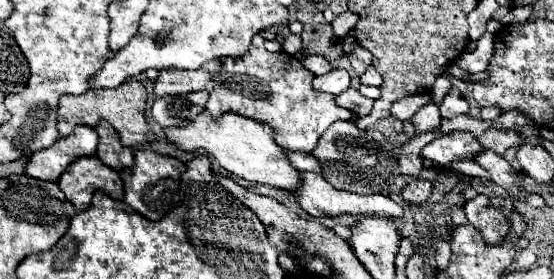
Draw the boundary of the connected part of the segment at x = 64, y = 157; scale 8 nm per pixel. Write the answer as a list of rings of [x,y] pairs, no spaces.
[[[76,126],[66,138],[58,138],[48,150],[38,150],[30,156],[26,174],[38,180],[56,182],[60,174],[78,158],[94,156],[98,148],[98,134],[94,128]]]

